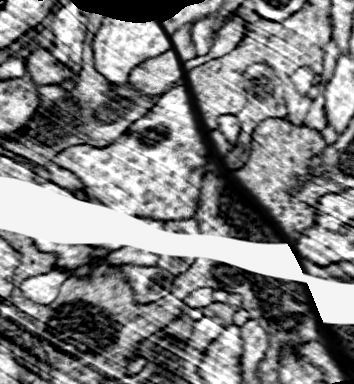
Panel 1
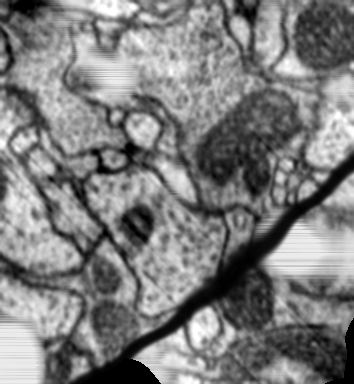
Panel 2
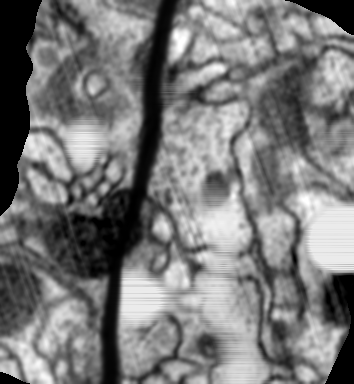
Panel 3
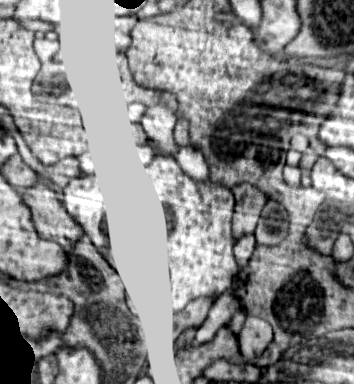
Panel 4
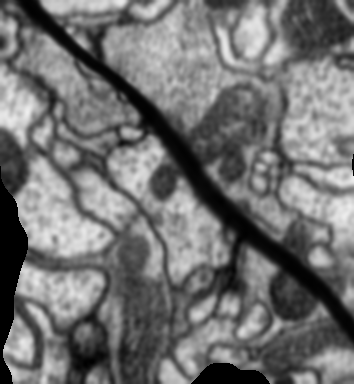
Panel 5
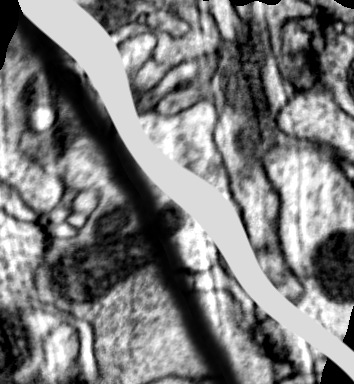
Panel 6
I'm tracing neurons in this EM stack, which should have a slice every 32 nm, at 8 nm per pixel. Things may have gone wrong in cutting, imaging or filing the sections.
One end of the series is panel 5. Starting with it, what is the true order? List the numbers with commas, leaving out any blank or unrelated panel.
5, 6, 2, 4, 3, 1

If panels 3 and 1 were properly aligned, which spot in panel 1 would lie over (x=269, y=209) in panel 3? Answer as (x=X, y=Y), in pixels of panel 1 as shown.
(x=137, y=93)

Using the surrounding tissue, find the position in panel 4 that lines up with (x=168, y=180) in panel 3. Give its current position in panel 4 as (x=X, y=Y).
(x=204, y=208)

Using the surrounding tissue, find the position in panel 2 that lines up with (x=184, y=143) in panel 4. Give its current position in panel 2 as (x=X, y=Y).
(x=167, y=153)

